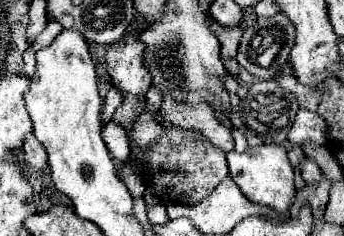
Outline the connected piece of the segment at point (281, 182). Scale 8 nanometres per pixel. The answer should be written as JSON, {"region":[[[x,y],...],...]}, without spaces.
{"region":[[[263,144],[263,146],[253,148],[251,152],[231,150],[231,152],[227,152],[227,164],[229,164],[231,178],[235,180],[235,184],[241,188],[241,192],[251,202],[271,206],[277,212],[287,210],[287,206],[291,204],[291,198],[295,194],[295,186],[293,186],[293,166],[291,166],[283,146]]]}

